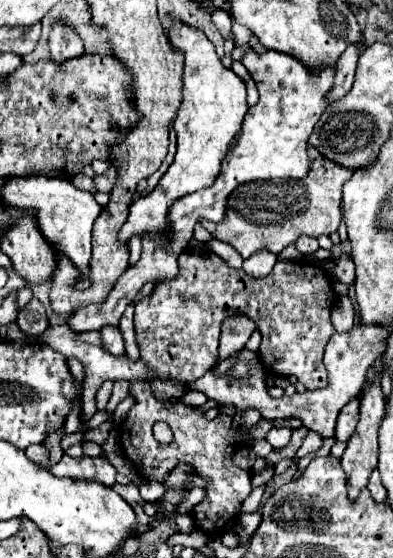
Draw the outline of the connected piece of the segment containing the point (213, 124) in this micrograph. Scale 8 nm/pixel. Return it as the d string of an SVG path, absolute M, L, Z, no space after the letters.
M181 22L173 24L169 32L169 40L173 48L183 54L185 70L183 70L183 102L175 118L175 132L177 132L177 154L169 170L163 174L155 190L147 196L137 198L129 206L129 218L123 224L121 232L117 234L119 242L129 242L131 236L151 236L151 238L167 238L171 232L169 226L169 208L171 204L197 190L207 188L215 182L221 162L229 150L229 144L241 130L243 116L247 112L247 94L245 82L227 70L215 54L215 46L201 34L201 30L193 30L189 26L181 26Z

